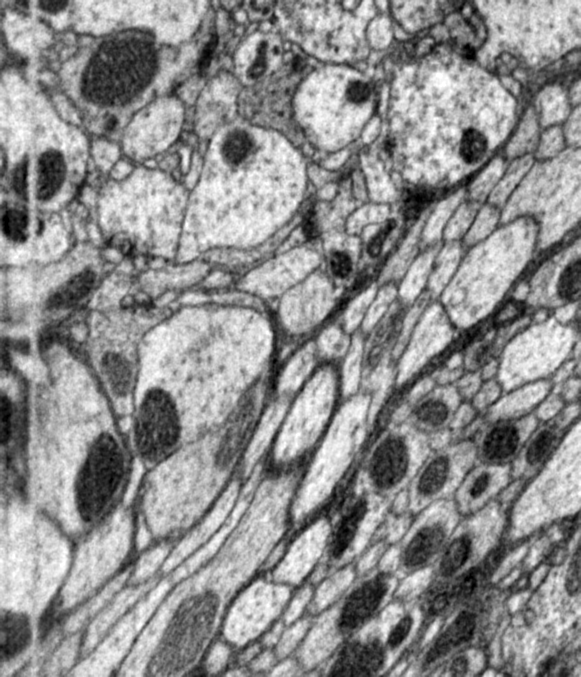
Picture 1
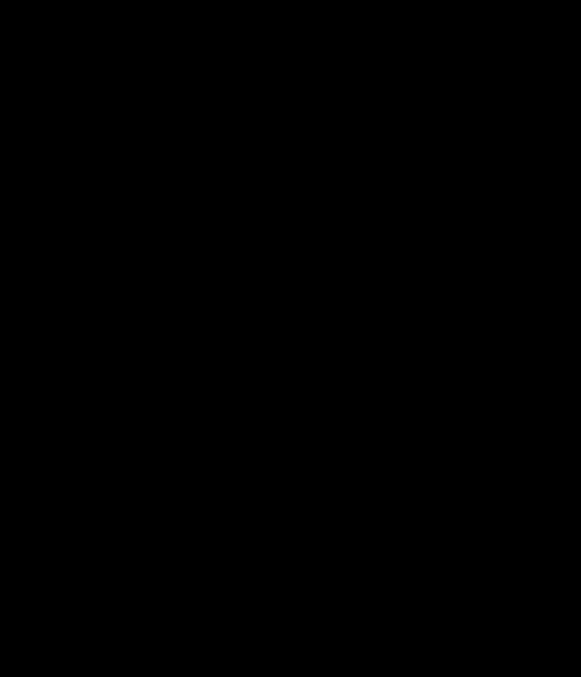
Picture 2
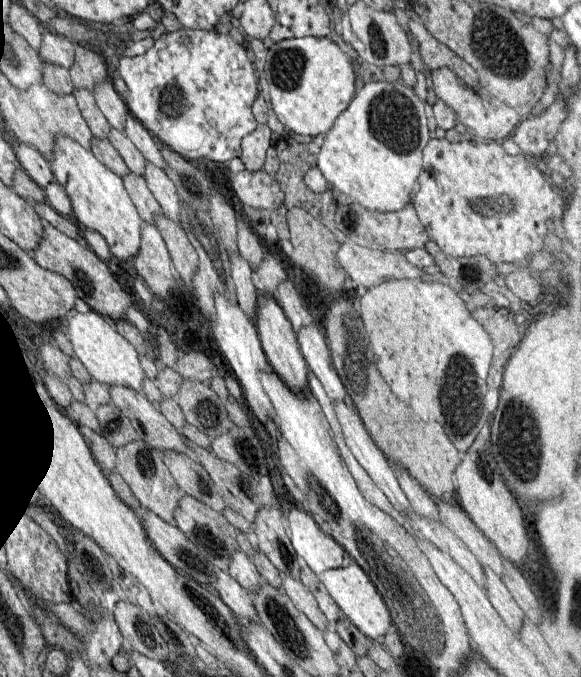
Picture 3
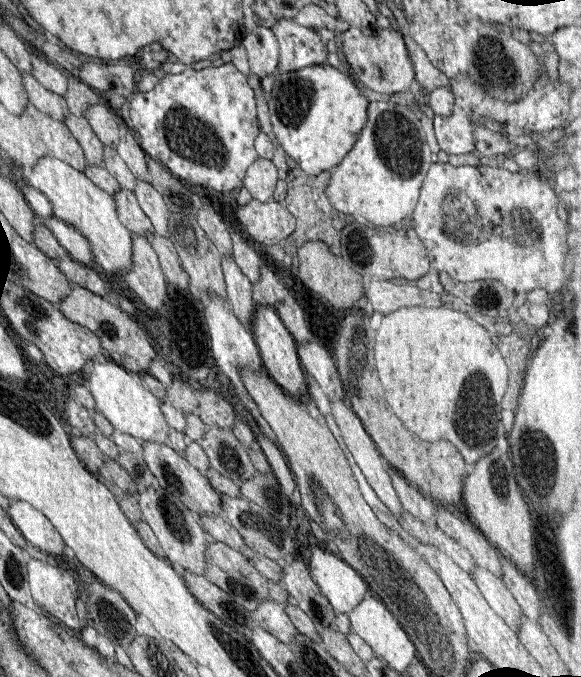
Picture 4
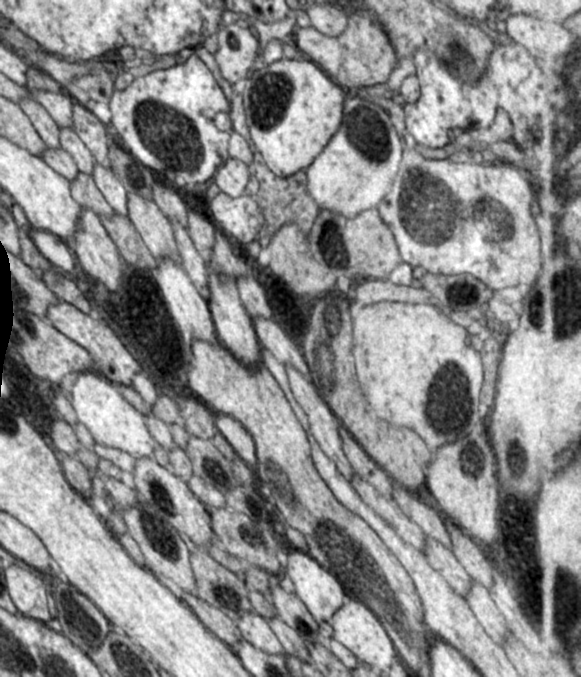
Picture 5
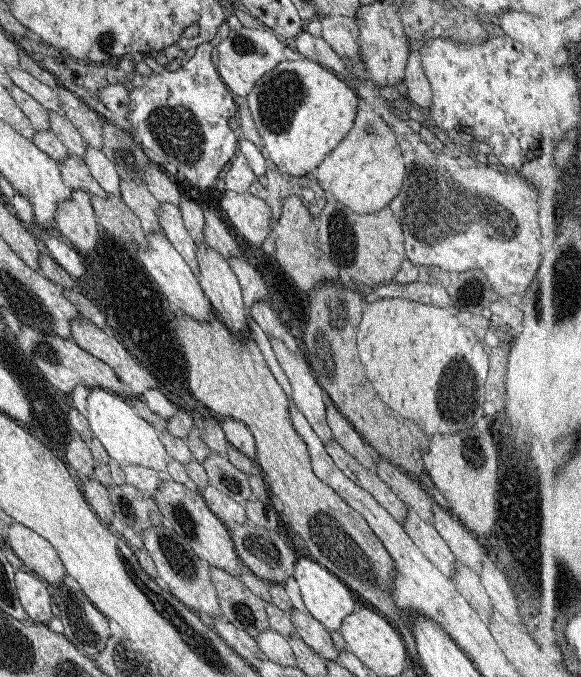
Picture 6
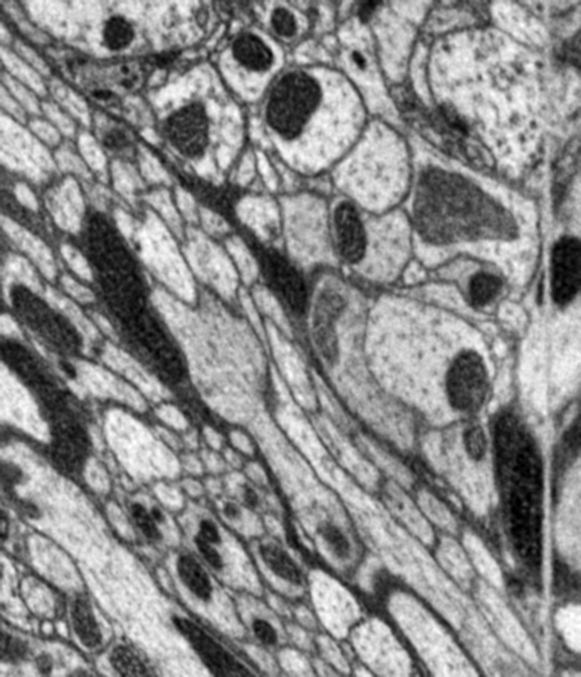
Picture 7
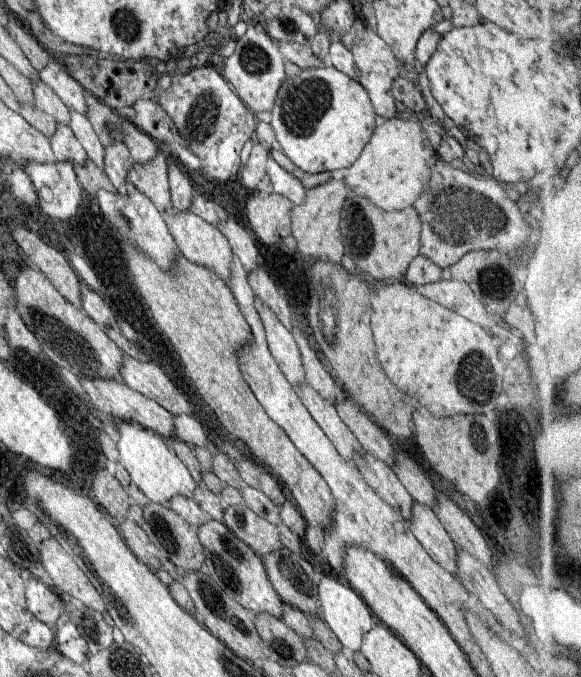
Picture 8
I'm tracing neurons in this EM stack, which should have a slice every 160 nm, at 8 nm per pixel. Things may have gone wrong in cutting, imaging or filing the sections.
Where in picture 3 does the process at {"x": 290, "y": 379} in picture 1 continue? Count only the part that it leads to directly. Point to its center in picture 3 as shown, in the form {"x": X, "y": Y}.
{"x": 288, "y": 297}

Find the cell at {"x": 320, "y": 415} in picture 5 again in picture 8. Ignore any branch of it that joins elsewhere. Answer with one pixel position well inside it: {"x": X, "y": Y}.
{"x": 281, "y": 341}

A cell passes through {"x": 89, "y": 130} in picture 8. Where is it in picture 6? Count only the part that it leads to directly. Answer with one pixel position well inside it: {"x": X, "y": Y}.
{"x": 104, "y": 173}

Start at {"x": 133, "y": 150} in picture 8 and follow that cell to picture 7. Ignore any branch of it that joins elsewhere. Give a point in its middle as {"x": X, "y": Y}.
{"x": 151, "y": 166}

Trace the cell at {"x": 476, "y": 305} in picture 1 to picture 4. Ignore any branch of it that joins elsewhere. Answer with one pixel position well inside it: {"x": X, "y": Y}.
{"x": 74, "y": 199}

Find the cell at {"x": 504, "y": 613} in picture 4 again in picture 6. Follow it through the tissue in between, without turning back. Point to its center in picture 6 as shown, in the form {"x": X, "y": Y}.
{"x": 424, "y": 536}

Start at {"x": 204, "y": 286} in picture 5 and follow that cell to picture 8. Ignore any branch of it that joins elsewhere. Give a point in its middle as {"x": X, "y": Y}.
{"x": 152, "y": 179}

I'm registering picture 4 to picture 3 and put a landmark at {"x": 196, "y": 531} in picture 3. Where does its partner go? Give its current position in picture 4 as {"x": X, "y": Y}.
{"x": 208, "y": 564}

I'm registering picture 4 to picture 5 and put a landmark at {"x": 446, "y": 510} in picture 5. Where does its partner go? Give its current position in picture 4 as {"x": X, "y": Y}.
{"x": 479, "y": 515}

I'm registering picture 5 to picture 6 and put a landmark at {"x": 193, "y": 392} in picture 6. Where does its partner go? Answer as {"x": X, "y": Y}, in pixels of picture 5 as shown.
{"x": 193, "y": 392}

